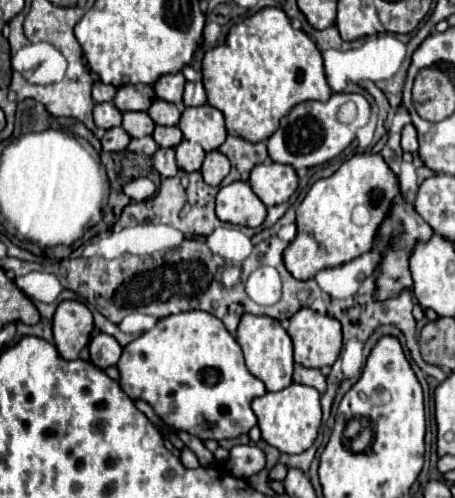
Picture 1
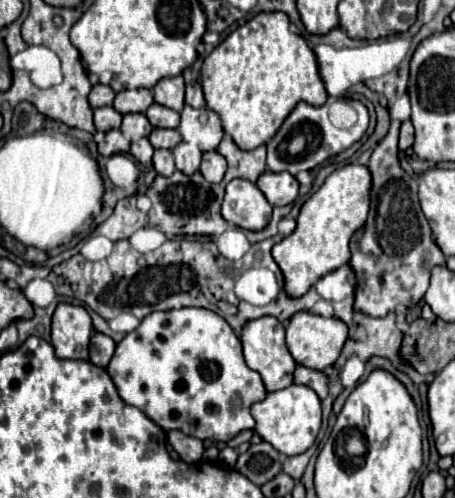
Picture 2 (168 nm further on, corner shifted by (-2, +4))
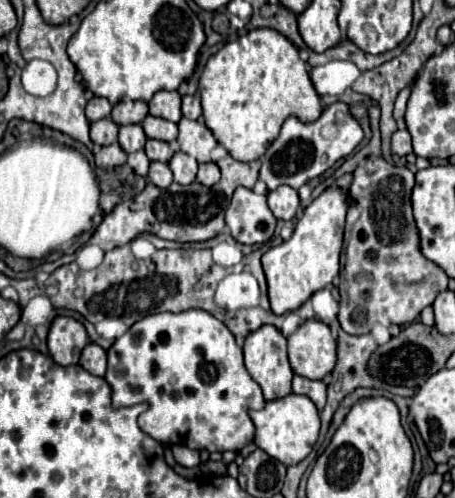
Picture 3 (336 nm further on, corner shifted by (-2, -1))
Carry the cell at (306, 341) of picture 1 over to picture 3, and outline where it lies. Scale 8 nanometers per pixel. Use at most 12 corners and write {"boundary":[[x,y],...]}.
{"boundary":[[317,321],[289,335],[297,375],[323,379],[335,367],[335,337]]}

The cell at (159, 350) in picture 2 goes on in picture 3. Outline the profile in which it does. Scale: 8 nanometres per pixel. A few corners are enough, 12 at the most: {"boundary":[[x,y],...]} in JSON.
{"boundary":[[201,309],[107,351],[115,407],[165,445],[241,451],[261,387]]}

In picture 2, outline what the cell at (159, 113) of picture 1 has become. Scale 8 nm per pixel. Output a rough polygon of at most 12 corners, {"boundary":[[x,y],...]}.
{"boundary":[[153,104],[145,116],[155,128],[177,128],[179,114]]}

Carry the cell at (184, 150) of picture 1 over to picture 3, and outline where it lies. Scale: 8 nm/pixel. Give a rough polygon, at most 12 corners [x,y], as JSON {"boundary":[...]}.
{"boundary":[[177,151],[169,167],[177,183],[189,185],[197,175],[197,161]]}

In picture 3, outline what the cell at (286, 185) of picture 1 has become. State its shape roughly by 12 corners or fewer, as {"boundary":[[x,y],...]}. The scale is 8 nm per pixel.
{"boundary":[[293,187],[267,193],[277,219],[293,219],[299,195]]}

